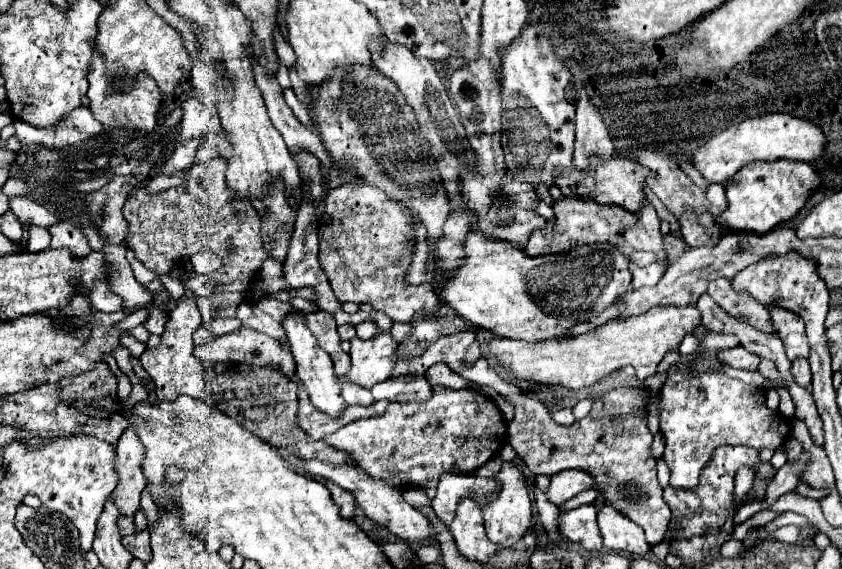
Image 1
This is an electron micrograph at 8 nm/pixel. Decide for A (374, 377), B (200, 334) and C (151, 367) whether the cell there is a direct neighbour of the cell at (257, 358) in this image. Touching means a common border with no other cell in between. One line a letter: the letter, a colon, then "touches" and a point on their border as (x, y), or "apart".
A: apart
B: touches (207, 341)
C: touches (195, 355)

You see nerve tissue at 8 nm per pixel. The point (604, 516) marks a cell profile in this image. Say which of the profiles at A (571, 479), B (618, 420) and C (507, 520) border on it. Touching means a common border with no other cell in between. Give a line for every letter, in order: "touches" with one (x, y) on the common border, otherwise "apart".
A: apart
B: touches (630, 519)
C: apart

